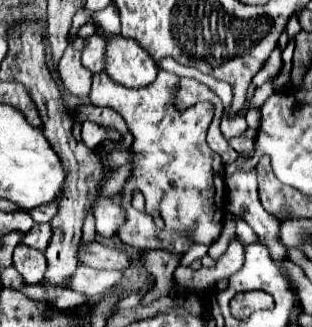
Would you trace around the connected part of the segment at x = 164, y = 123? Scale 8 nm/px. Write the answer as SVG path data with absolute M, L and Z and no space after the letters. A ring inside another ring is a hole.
M160 71L156 81L150 83L150 87L140 87L140 89L130 89L124 85L118 85L110 81L104 73L96 73L92 81L92 93L90 101L96 107L110 107L116 113L124 117L128 123L130 133L134 135L134 143L130 147L130 163L132 171L130 177L126 179L120 195L122 195L122 207L126 207L126 227L118 231L118 239L126 245L138 247L138 249L164 249L172 253L186 253L194 243L204 243L212 245L220 231L222 231L222 221L226 215L226 185L224 185L224 163L220 155L216 155L208 143L206 143L206 131L212 123L214 117L214 107L209 102L199 102L188 107L186 111L178 111L174 107L174 85L178 81L178 75ZM140 189L146 197L146 209L136 211L130 205L132 191ZM154 211L160 213L160 219L164 221L164 229L158 229L154 223Z

